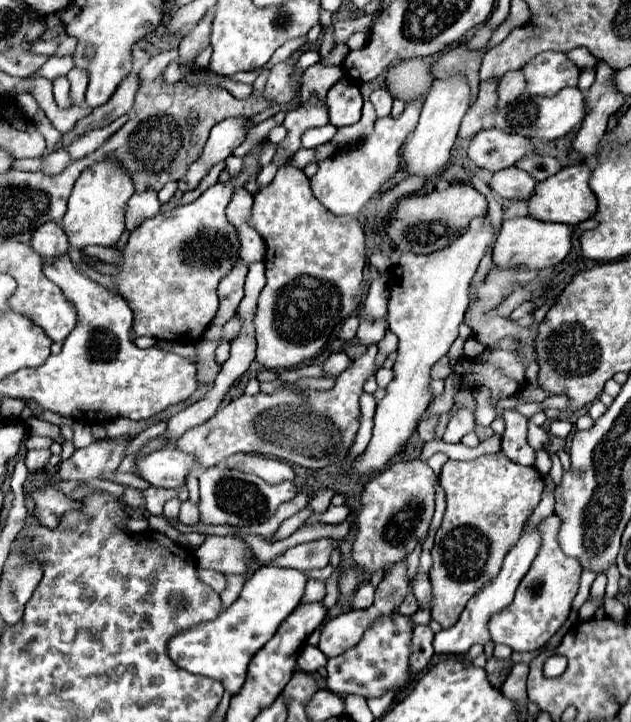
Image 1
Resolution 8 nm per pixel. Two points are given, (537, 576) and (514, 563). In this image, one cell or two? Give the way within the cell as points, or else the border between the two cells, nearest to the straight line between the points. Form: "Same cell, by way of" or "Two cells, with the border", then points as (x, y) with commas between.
Two cells, with the border (491, 640), (487, 630), (490, 617), (512, 603), (520, 581), (528, 573), (536, 555), (540, 552), (542, 538), (539, 525)

